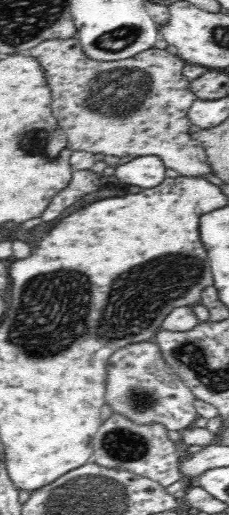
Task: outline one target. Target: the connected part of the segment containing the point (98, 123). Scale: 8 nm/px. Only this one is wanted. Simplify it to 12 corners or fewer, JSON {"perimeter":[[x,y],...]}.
{"perimeter":[[153,47],[45,66],[68,150],[213,174],[190,134],[187,62]]}

